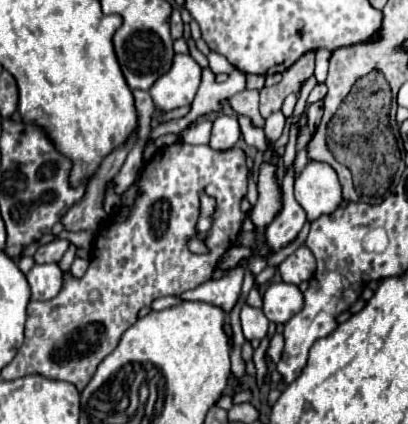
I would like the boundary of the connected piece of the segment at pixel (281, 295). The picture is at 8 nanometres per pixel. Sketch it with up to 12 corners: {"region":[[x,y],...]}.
{"region":[[271,284],[263,312],[285,324],[303,308],[295,284]]}

